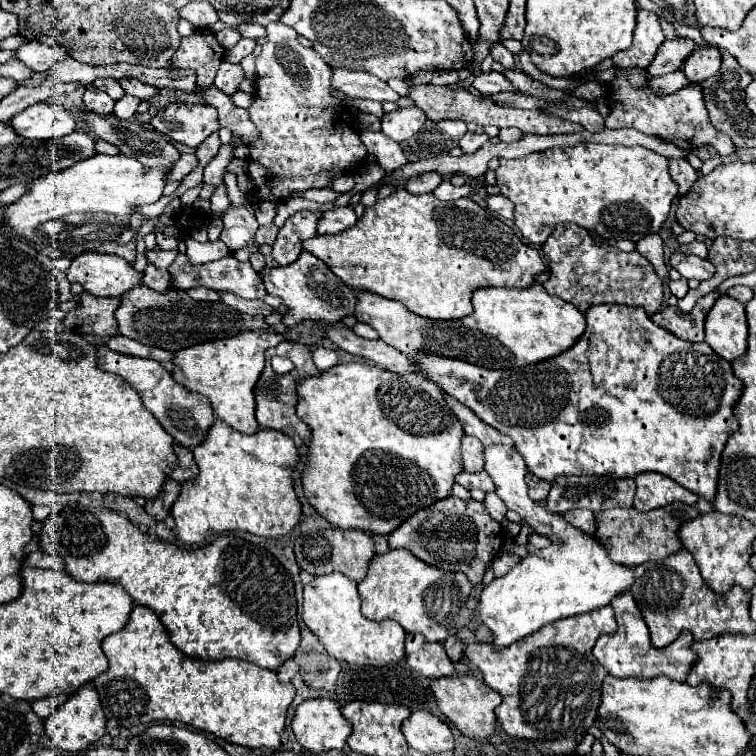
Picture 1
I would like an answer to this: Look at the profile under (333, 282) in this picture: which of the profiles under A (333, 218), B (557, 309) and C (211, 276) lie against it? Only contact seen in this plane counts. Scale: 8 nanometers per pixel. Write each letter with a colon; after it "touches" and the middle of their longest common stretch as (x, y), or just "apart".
A: apart
B: touches (357, 301)
C: touches (263, 283)

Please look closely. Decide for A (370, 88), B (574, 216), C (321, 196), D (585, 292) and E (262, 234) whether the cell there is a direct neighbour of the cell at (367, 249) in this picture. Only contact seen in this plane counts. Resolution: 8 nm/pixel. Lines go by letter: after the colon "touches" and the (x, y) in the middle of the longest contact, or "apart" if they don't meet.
A: apart
B: touches (520, 234)
C: apart
D: touches (544, 262)
E: apart

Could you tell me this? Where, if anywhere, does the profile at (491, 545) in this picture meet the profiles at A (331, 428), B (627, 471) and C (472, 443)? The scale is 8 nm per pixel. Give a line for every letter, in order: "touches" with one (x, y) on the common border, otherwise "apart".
A: touches (417, 511)
B: apart
C: apart

